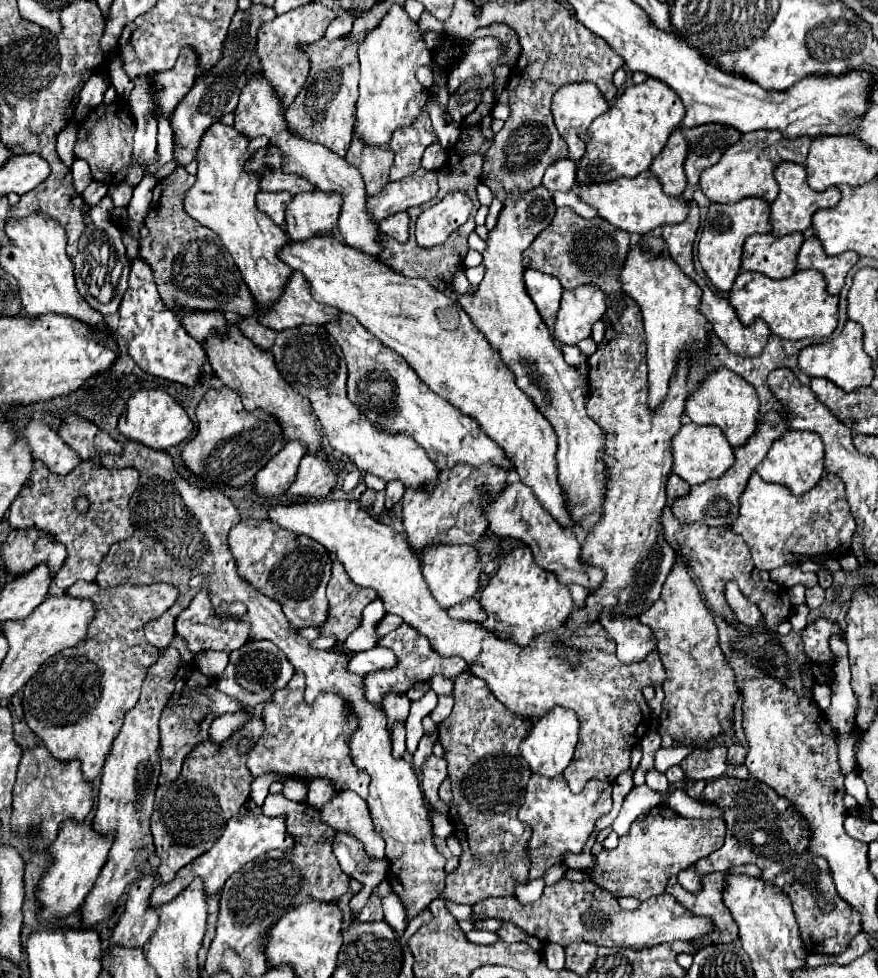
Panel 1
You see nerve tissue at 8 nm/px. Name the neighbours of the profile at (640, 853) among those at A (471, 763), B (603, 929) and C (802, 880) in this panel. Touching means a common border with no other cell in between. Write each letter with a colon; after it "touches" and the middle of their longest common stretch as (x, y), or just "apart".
A: apart
B: touches (604, 888)
C: touches (713, 851)

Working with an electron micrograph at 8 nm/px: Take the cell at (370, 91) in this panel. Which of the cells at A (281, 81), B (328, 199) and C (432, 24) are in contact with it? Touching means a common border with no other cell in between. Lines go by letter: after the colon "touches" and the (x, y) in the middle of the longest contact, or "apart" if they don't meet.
A: apart
B: apart
C: touches (418, 30)

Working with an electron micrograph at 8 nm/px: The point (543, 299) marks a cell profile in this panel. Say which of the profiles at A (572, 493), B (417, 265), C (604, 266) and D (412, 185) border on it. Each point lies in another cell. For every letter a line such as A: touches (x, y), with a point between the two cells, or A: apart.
A: touches (534, 302)
B: apart
C: touches (549, 274)
D: apart

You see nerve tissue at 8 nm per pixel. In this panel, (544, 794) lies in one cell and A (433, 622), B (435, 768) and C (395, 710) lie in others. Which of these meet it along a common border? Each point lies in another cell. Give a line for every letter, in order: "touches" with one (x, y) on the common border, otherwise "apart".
A: touches (584, 784)
B: apart
C: apart

